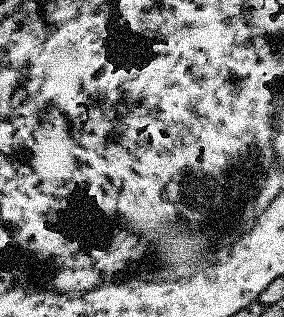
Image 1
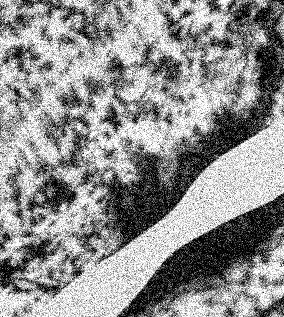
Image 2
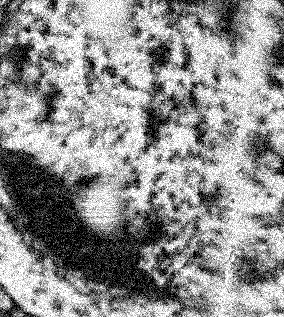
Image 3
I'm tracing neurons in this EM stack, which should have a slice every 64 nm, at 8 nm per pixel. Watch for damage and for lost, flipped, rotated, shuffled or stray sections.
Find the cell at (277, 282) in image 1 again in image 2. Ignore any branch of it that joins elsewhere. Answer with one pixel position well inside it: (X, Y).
(283, 311)

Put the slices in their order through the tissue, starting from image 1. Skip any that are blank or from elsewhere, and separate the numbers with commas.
1, 3, 2

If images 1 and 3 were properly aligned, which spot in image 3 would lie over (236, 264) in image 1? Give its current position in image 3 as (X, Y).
(36, 268)

